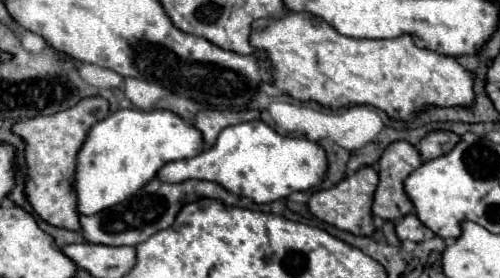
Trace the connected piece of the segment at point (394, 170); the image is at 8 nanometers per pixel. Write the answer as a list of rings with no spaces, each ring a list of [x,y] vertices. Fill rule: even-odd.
[[[393,142],[379,160],[379,186],[373,200],[373,214],[397,220],[413,212],[413,202],[403,194],[405,178],[423,164],[419,150],[409,142]]]

